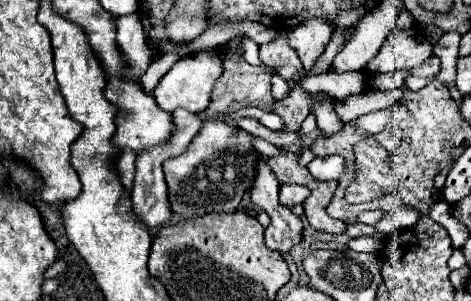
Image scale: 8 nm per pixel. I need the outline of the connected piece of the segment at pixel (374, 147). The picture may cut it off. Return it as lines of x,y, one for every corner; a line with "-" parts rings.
365,136
355,146
357,180
345,190
345,200
351,204
363,204
383,194
389,194
399,184
399,176
391,170
389,152
375,136

